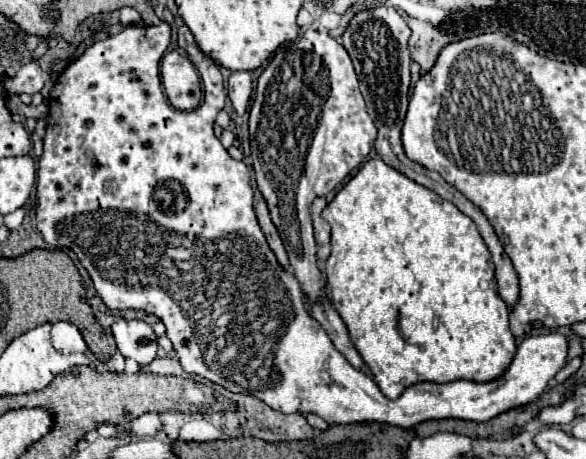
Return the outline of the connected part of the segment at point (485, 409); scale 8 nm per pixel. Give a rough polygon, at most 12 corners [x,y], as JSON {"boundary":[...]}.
{"boundary":[[170,26],[90,44],[50,92],[36,220],[182,368],[328,424],[486,422],[494,382],[396,400],[306,312],[204,100],[164,100]]}

